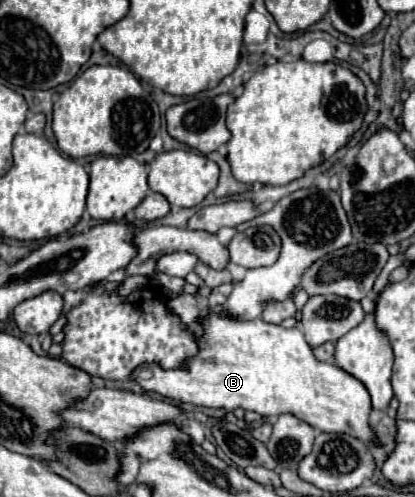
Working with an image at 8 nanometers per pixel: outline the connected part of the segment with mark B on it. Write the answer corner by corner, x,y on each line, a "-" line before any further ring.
209,311
207,317
197,317
197,323
203,327
203,335
195,335
197,341
197,355
183,361
177,369
163,369
159,363
143,363
133,369
133,381
139,383
145,391
155,391
167,399
179,401
179,403
191,403
199,407
209,409
245,409
245,411
257,411
261,415
295,415
297,419
309,423
311,427
317,427
325,433
347,433
359,439
369,441
373,435
373,429
369,425
369,413
371,413
371,399
363,383
353,379
349,373
341,371
333,363
319,363
309,343
303,337
303,331
299,327
285,329
281,325
267,323
263,319
237,319
237,317
225,317
219,311

